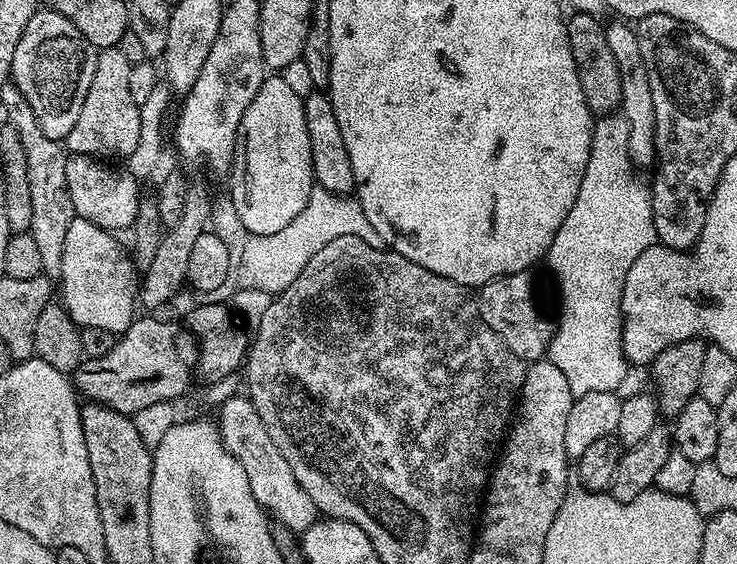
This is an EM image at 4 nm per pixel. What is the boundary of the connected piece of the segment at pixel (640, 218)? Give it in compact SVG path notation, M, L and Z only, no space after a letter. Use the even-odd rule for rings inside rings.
M623 114L599 117L592 130L590 158L586 162L586 174L582 174L582 186L578 186L578 198L574 198L566 222L562 222L552 235L546 257L546 265L556 279L556 292L560 295L560 324L558 320L546 358L562 370L573 397L594 394L598 390L616 392L630 371L622 350L620 295L626 274L630 266L634 266L638 254L657 243L652 198L649 189L636 181L635 171L637 169L630 158L630 126L626 118Z

